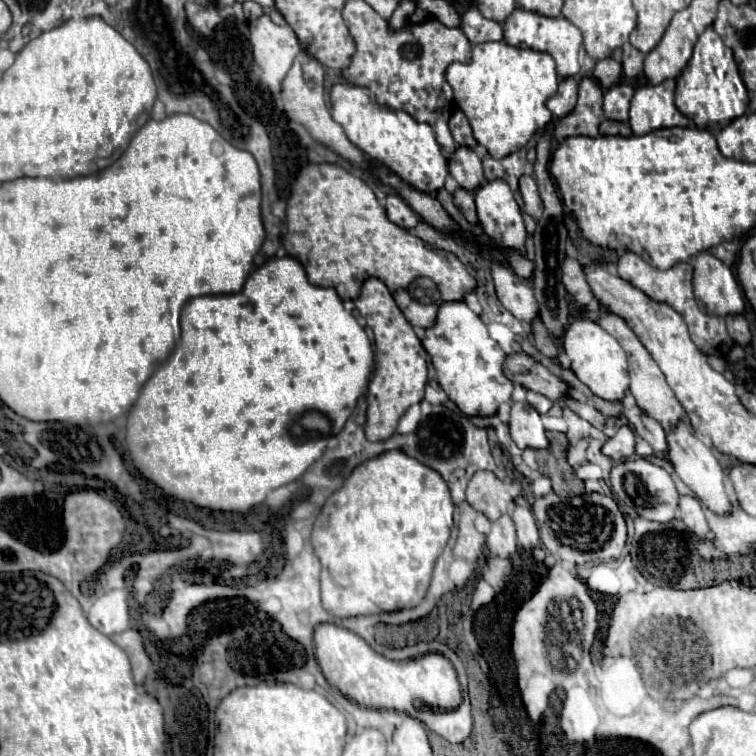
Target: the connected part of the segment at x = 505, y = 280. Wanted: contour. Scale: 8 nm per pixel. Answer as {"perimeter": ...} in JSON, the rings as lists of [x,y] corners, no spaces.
{"perimeter":[[[494,262],[490,268],[492,268],[492,280],[498,300],[504,304],[504,308],[508,308],[508,312],[512,312],[518,320],[532,322],[538,314],[538,308],[528,282],[514,276],[510,268],[498,262]]]}

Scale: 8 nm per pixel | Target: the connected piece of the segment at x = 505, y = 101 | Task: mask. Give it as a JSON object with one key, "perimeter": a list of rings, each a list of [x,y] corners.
{"perimeter":[[[502,40],[500,42],[484,42],[484,44],[474,46],[472,62],[450,64],[446,70],[446,78],[454,90],[456,106],[464,112],[464,116],[468,118],[468,122],[474,130],[476,142],[480,146],[484,146],[488,150],[488,154],[496,160],[520,150],[522,146],[526,146],[528,140],[536,134],[536,130],[544,128],[552,118],[550,110],[546,108],[546,100],[556,94],[558,76],[554,70],[554,60],[546,52],[514,48]]]}

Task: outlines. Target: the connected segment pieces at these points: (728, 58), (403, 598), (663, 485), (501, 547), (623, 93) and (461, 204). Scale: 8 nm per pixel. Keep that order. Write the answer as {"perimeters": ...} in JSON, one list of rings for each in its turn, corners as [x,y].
{"perimeters":[[[[710,26],[704,30],[704,34],[698,36],[694,54],[676,80],[674,102],[686,118],[690,118],[698,128],[704,128],[712,134],[718,134],[748,108],[748,92],[740,78],[732,50],[724,46],[722,38]]],[[[392,450],[360,464],[344,486],[326,500],[322,514],[328,518],[316,520],[310,536],[314,554],[322,564],[320,586],[324,610],[338,618],[350,618],[418,606],[428,590],[434,562],[450,538],[448,518],[452,518],[452,512],[454,504],[442,476],[408,454]]],[[[644,458],[626,460],[626,462],[612,466],[610,482],[612,482],[612,490],[614,490],[616,498],[620,502],[624,502],[626,508],[636,512],[638,516],[642,516],[646,520],[656,520],[656,522],[670,522],[676,516],[680,496],[676,492],[674,480],[662,466],[656,466]]],[[[508,514],[492,522],[492,530],[486,536],[486,546],[500,558],[510,558],[516,552],[516,530]]],[[[618,84],[612,86],[604,92],[604,114],[610,120],[618,122],[628,122],[628,110],[630,110],[630,100],[634,96],[634,90],[628,84]]],[[[456,188],[452,196],[454,196],[456,208],[466,216],[466,220],[470,224],[476,224],[476,204],[472,200],[472,192],[470,190],[464,190],[464,188]]]]}

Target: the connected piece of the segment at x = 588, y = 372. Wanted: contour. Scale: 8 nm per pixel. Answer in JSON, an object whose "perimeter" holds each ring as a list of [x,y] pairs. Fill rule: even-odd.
{"perimeter":[[[574,320],[564,338],[564,352],[568,354],[568,358],[572,360],[572,372],[600,398],[604,400],[622,400],[626,396],[628,390],[628,356],[624,352],[624,348],[618,344],[618,340],[608,334],[600,324],[592,322],[592,320]]]}

